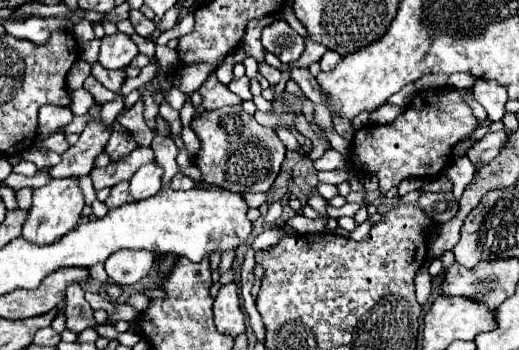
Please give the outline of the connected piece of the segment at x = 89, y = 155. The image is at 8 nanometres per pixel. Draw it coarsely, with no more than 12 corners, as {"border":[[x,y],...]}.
{"border":[[101,107],[79,141],[71,145],[49,177],[89,175],[103,151],[111,129],[101,123]]}

